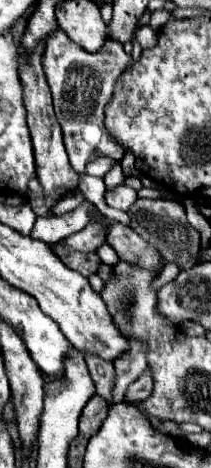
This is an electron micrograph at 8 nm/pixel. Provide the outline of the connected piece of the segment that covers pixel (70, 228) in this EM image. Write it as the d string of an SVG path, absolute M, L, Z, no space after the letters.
M84 202L82 206L64 216L38 216L30 236L46 244L56 244L70 234L82 230L90 222L90 206L90 202Z

